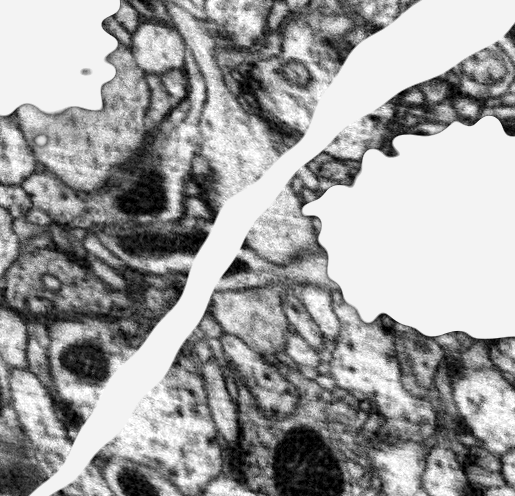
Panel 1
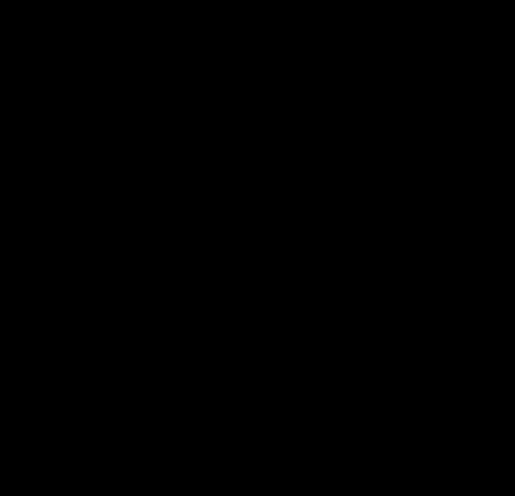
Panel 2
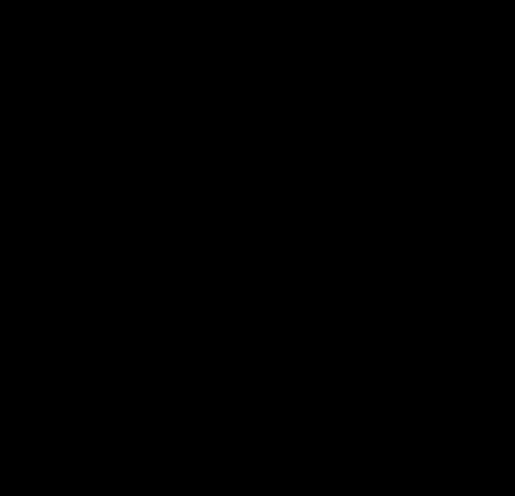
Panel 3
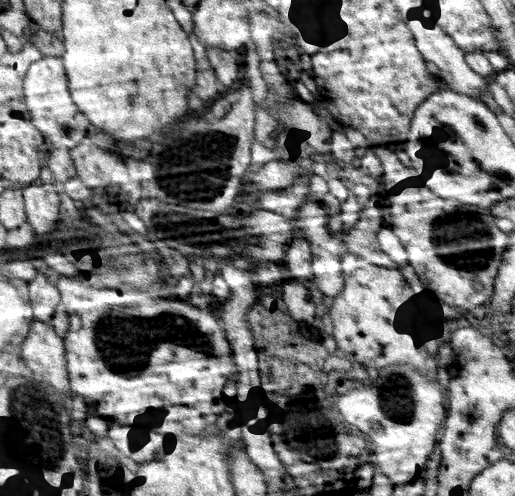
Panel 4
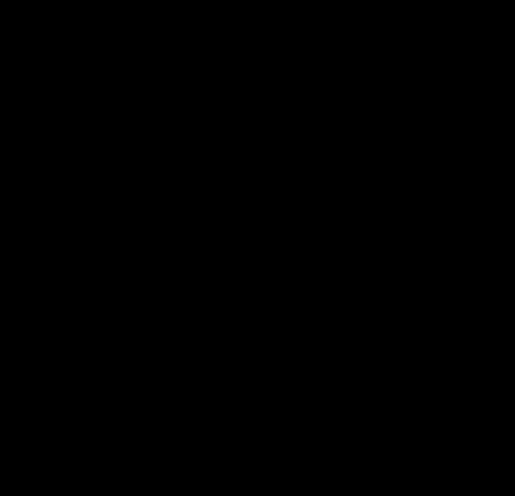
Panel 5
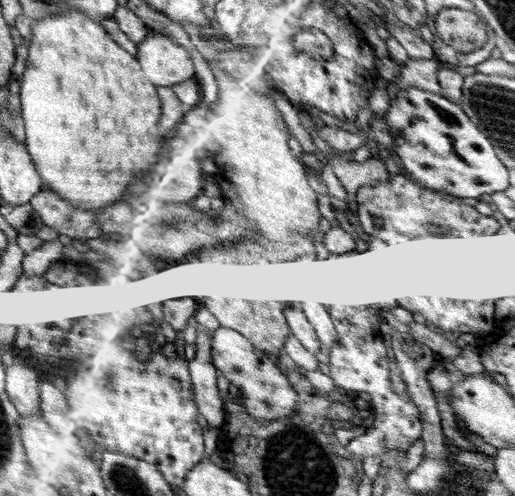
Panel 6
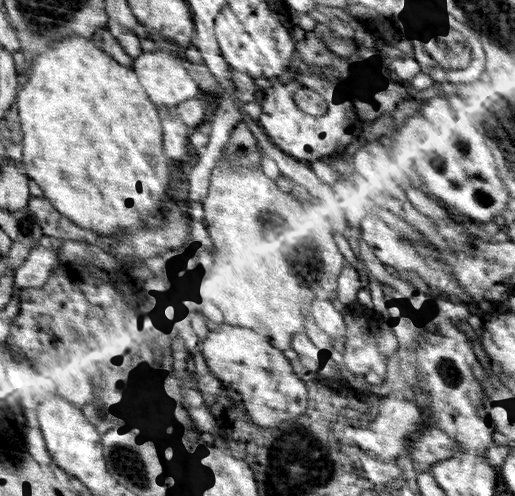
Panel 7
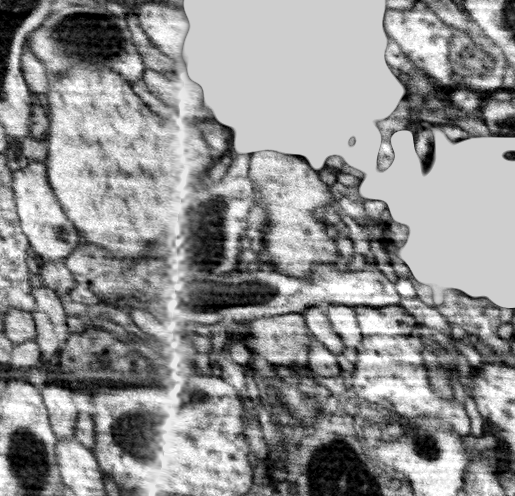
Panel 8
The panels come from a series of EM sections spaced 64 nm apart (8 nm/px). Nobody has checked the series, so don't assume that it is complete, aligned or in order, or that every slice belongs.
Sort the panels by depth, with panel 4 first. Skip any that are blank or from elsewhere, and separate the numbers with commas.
4, 8, 1, 6, 7

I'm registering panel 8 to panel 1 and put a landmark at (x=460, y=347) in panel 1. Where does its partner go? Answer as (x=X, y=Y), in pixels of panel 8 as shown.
(x=481, y=349)

